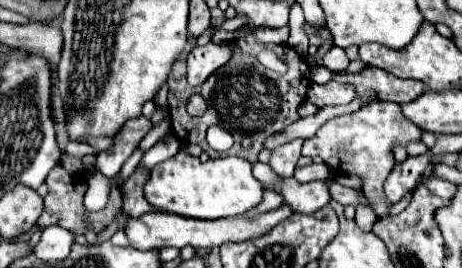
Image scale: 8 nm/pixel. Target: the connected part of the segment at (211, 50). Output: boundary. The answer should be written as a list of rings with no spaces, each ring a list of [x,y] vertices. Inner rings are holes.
[[[212,44],[196,46],[188,54],[188,84],[200,86],[212,72],[224,66],[232,58],[230,44]]]

